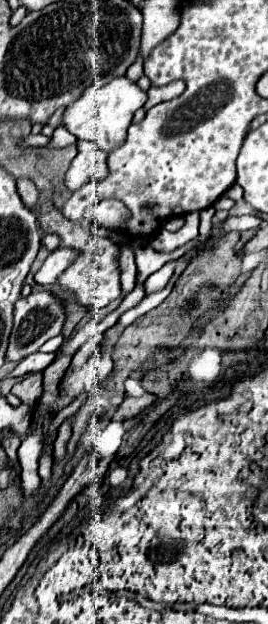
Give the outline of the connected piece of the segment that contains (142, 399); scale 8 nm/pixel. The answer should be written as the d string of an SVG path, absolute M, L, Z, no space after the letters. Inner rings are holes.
M143 394L143 396L139 396L139 398L135 398L135 396L125 396L125 400L121 402L121 406L115 410L113 420L125 420L125 418L129 418L129 416L135 416L135 414L139 414L143 408L151 406L153 402L155 402L155 396L153 396L153 394Z

